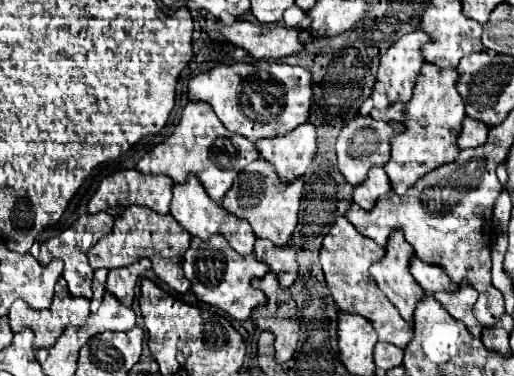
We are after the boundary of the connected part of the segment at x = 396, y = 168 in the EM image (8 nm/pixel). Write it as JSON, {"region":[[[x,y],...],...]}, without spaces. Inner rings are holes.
{"region":[[[426,64],[420,80],[416,82],[414,96],[408,104],[390,104],[384,94],[374,92],[374,108],[370,112],[372,118],[378,120],[402,120],[406,124],[404,134],[392,138],[392,156],[388,164],[384,166],[392,188],[396,194],[404,194],[406,188],[410,188],[418,178],[432,172],[438,166],[444,166],[460,154],[460,148],[456,144],[456,136],[460,134],[462,120],[466,116],[464,102],[456,90],[456,70],[440,70],[434,64]]]}

